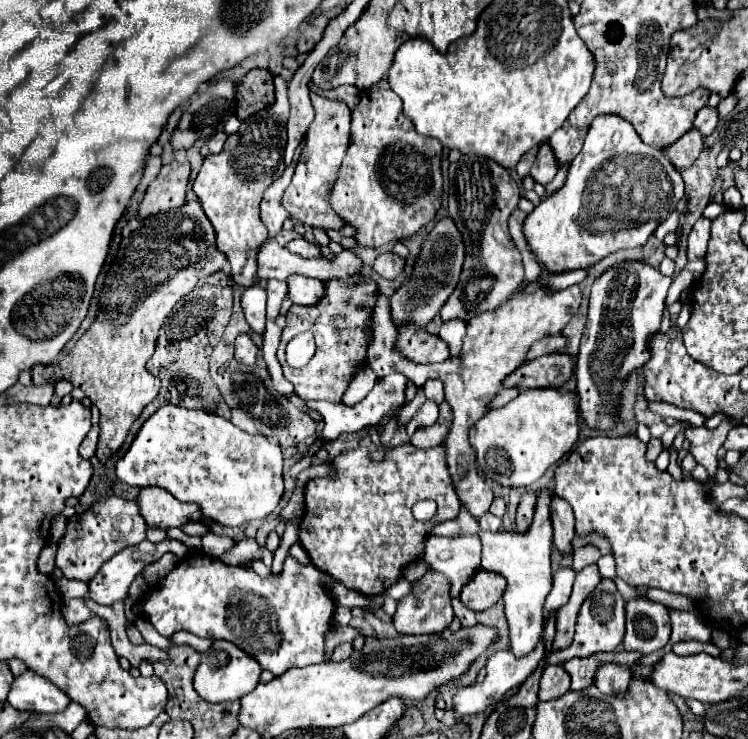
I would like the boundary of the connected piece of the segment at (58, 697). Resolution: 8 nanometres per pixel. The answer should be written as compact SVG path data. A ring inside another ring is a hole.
M26 671L14 679L8 693L8 703L14 709L30 713L60 713L70 705L70 697L56 689L52 681Z

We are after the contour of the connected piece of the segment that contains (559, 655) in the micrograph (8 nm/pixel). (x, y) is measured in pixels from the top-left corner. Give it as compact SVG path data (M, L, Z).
M602 579L600 585L586 597L586 601L580 607L578 613L578 623L576 623L576 635L574 641L568 649L564 651L556 651L550 653L548 659L544 659L544 665L552 665L552 663L564 663L572 657L588 657L592 653L598 651L616 651L620 647L620 641L624 637L624 625L626 625L626 609L624 609L626 601L622 599L622 595L616 589L616 583L612 579Z

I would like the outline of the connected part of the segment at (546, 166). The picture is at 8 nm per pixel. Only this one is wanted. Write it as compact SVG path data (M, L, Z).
M548 143L540 145L538 155L536 155L536 163L532 165L530 175L534 177L534 181L536 181L536 183L546 185L546 183L550 183L550 181L554 179L556 171L558 171L558 159L556 159L556 155L554 155L552 147L550 147Z

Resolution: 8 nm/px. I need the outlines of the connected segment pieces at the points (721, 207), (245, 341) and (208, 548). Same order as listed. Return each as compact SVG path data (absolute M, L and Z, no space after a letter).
M712 201L712 203L708 203L706 209L704 209L704 217L708 217L708 219L716 219L716 217L720 217L720 215L726 213L726 211L728 211L728 207L726 207L724 203L716 203L716 201Z
M240 335L236 339L236 361L244 365L254 365L258 359L258 347L250 339L250 335Z
M206 533L206 535L202 537L202 543L204 543L204 551L206 551L208 555L214 555L214 557L220 557L222 553L230 551L230 549L236 545L234 539L230 539L230 537L220 537L220 535L214 535L214 533Z

